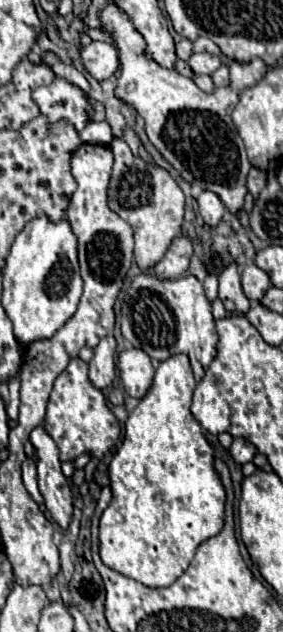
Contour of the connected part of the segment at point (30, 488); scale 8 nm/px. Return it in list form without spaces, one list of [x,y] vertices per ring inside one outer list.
[[[25,458],[21,464],[23,470],[23,484],[27,488],[27,492],[33,496],[33,500],[37,504],[43,504],[43,496],[39,496],[39,486],[37,486],[37,464],[33,458]]]

